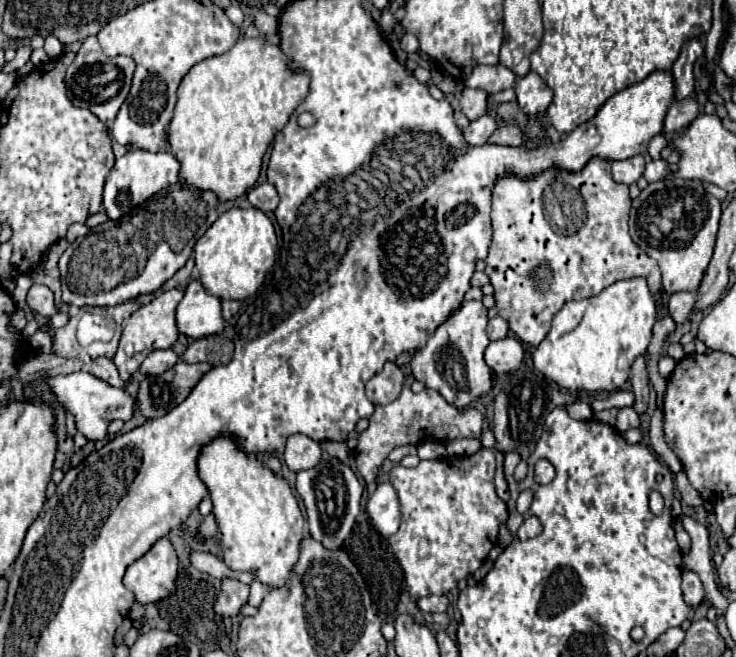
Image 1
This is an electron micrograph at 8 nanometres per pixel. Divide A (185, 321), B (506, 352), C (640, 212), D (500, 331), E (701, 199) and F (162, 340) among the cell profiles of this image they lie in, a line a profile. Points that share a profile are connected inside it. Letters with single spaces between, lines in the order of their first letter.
A
B
C E
D
F

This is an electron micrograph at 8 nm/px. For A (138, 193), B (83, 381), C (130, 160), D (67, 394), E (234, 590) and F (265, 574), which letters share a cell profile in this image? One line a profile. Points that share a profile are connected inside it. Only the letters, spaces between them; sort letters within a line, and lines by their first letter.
A C
B D
E
F

